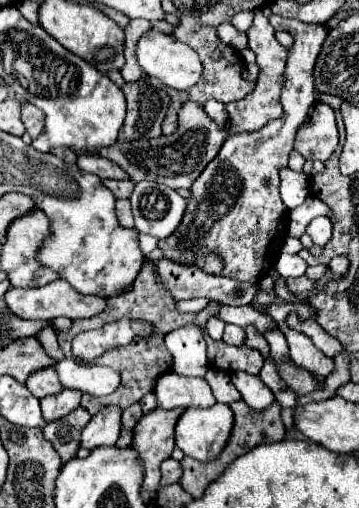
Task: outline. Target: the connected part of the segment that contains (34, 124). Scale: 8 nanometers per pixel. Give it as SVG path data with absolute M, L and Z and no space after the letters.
M21 103L21 119L25 123L25 129L27 133L33 137L37 137L37 133L43 131L43 119L45 115L31 103Z

